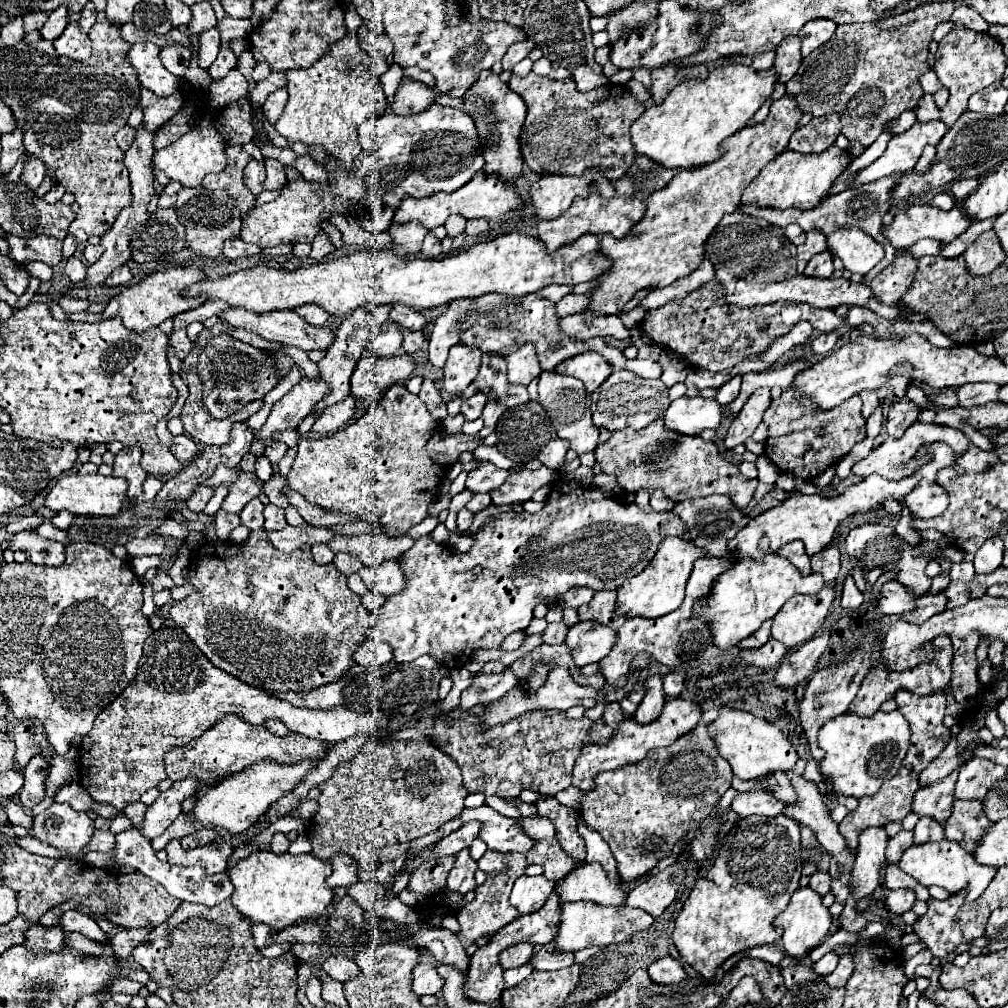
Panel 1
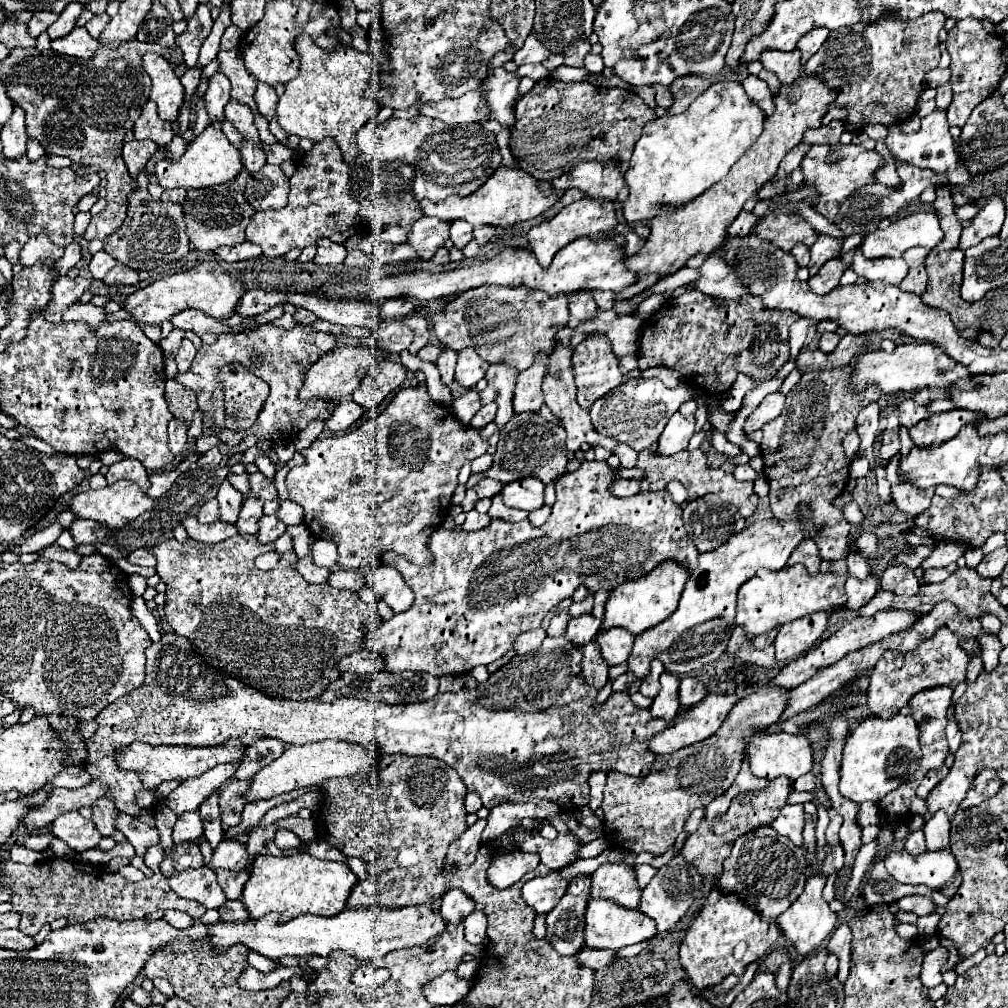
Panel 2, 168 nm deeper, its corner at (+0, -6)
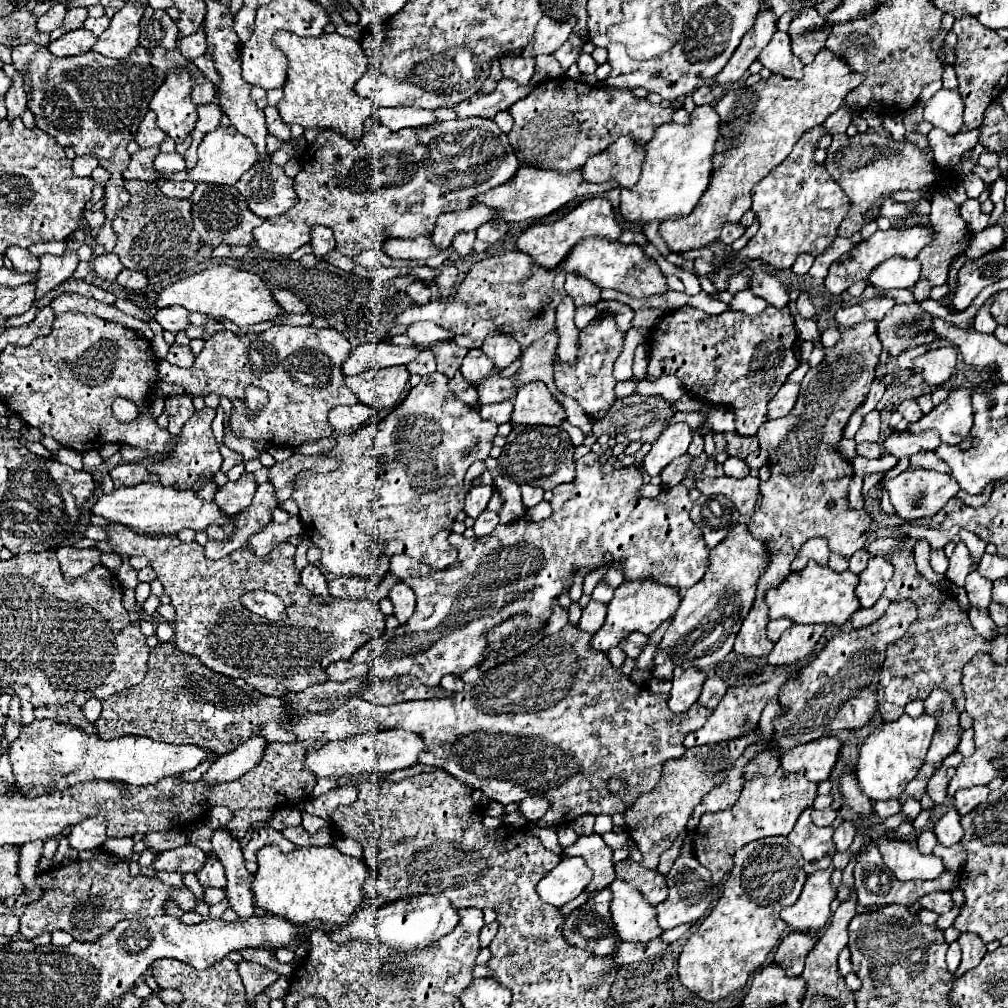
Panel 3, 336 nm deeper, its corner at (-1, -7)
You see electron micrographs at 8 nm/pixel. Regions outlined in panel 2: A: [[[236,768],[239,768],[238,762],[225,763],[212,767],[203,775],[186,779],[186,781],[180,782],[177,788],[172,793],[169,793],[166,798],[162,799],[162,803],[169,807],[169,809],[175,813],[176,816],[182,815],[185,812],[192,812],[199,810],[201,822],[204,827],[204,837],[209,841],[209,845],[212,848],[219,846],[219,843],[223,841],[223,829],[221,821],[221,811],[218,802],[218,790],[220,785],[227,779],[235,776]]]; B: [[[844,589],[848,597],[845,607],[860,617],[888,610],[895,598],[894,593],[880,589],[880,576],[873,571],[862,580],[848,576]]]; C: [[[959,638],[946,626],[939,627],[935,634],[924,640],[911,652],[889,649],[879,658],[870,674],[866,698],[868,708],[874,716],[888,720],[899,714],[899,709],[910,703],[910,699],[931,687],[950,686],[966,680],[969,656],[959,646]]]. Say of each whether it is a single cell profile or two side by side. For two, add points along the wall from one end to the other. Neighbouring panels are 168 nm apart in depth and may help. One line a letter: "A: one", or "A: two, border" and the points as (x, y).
A: two, border (217, 792), (215, 791), (210, 794), (197, 807), (198, 809)
B: two, border (879, 587), (876, 593), (855, 613)
C: one

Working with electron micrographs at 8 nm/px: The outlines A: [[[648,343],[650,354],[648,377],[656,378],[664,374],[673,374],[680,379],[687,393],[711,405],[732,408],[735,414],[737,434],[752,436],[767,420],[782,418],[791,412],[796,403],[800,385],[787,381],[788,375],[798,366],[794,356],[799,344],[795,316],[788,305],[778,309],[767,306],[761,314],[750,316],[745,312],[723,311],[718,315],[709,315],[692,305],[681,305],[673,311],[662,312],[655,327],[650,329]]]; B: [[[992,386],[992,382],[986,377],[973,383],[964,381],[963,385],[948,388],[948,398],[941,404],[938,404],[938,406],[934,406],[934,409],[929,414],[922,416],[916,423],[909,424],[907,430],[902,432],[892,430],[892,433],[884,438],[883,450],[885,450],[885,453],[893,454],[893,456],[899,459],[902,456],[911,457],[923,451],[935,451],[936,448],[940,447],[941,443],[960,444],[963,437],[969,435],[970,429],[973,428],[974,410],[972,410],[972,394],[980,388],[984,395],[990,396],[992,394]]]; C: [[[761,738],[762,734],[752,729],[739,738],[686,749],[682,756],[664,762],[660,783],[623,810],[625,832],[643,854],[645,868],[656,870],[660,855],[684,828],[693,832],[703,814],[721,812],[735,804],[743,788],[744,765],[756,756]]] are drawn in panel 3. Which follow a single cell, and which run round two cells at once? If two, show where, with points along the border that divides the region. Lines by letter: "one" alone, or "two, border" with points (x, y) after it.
A: two, border (786, 382), (780, 386), (767, 402), (765, 414), (767, 419)
B: two, border (908, 429), (919, 431), (932, 428), (937, 432), (941, 442)
C: two, border (757, 731), (753, 741), (732, 765), (725, 778), (693, 808), (686, 822), (687, 827)

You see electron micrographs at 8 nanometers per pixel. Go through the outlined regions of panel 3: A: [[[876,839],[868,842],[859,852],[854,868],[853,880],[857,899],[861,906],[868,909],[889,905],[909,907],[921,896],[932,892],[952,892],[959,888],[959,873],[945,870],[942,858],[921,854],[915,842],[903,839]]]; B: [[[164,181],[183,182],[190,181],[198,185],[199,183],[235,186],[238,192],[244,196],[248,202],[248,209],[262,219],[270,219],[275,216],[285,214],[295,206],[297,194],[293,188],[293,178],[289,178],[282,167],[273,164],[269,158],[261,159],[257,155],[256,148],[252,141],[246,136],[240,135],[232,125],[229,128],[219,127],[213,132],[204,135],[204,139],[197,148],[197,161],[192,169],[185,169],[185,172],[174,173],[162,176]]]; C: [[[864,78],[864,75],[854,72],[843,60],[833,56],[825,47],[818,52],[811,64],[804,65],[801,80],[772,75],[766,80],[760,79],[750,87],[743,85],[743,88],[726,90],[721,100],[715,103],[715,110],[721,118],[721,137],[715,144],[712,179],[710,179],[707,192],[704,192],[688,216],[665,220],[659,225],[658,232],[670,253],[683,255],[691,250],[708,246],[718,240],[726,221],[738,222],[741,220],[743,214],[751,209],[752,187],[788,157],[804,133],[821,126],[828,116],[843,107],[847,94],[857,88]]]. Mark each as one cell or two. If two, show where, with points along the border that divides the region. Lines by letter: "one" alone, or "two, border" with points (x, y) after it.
A: two, border (875, 841), (883, 863), (897, 879), (904, 881), (929, 880), (939, 876), (945, 870)
B: two, border (261, 160), (255, 162), (237, 180), (235, 185)
C: one

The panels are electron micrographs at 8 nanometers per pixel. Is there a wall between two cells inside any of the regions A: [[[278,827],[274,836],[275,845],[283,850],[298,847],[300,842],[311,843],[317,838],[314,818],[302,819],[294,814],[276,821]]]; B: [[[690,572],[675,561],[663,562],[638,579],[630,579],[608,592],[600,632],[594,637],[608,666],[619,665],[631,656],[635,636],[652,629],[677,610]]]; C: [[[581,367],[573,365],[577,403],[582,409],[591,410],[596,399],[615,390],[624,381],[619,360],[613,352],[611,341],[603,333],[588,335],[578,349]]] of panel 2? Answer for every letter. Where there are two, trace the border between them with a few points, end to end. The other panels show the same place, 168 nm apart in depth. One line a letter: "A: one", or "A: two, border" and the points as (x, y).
A: two, border (278, 828), (284, 827), (289, 829), (300, 841)
B: two, border (600, 631), (618, 626), (629, 630), (635, 635)
C: one

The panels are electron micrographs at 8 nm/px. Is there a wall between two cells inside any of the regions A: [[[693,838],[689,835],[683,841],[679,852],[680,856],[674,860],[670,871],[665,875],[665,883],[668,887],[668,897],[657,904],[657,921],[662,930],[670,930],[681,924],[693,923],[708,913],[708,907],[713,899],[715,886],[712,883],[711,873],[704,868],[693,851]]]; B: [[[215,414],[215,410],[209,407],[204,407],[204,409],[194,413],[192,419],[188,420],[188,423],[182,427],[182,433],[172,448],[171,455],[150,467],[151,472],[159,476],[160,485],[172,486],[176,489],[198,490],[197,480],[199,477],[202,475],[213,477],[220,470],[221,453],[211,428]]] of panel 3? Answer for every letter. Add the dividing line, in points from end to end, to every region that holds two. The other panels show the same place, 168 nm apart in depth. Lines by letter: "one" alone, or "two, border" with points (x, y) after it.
A: one
B: one

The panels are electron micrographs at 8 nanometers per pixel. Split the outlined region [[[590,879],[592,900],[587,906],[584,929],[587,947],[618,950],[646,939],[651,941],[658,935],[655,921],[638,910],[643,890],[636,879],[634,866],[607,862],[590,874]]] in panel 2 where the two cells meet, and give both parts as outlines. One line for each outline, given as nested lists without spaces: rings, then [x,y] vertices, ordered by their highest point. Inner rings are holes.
[[[605,863],[590,874],[592,880],[591,894],[592,899],[607,899],[608,902],[618,903],[620,906],[627,907],[627,909],[638,909],[642,897],[642,886],[636,879],[636,872],[634,866],[625,863]]]
[[[592,899],[586,910],[586,927],[584,929],[585,945],[593,949],[618,950],[622,947],[652,940],[658,935],[655,921],[638,909],[627,909],[607,899]]]

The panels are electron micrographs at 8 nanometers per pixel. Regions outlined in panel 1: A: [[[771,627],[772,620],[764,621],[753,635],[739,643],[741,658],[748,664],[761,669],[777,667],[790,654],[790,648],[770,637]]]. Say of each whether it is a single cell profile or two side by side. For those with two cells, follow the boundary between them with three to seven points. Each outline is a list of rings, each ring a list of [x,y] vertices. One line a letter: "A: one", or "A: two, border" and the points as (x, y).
A: two, border (770, 637), (760, 646), (741, 650)

